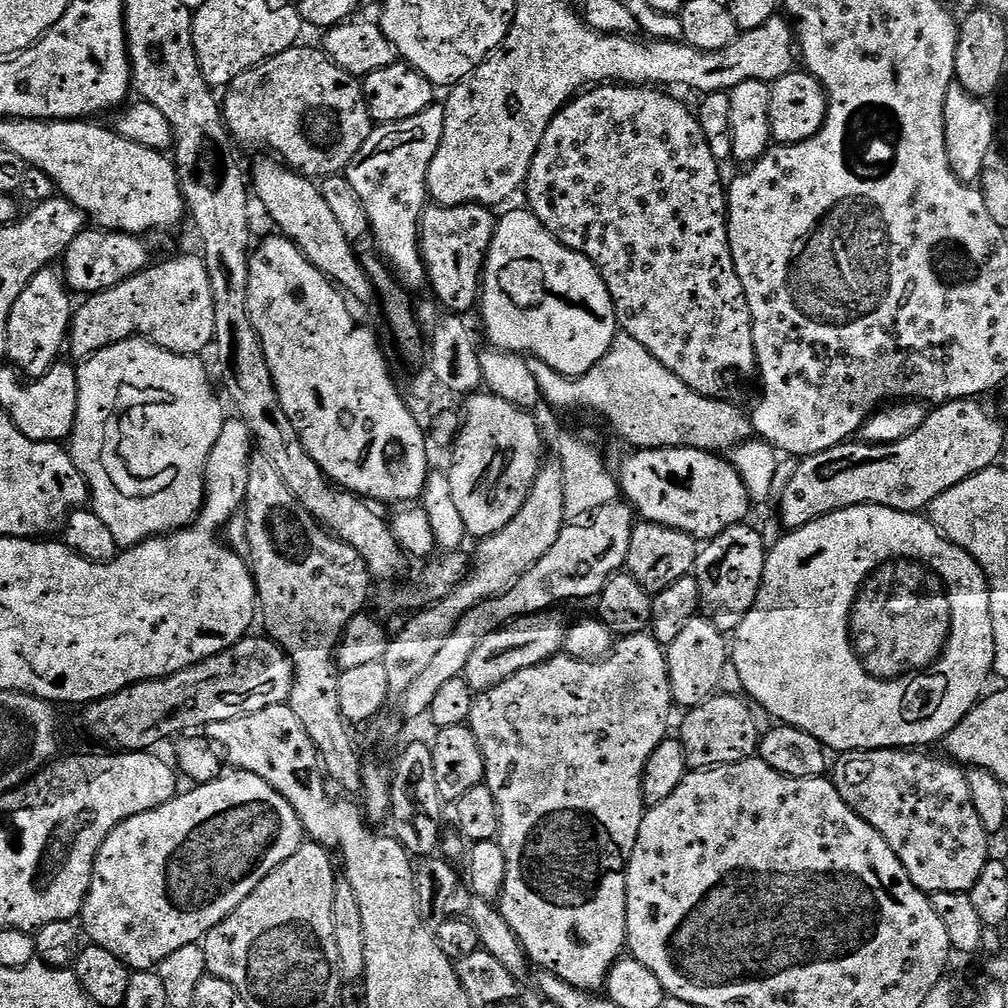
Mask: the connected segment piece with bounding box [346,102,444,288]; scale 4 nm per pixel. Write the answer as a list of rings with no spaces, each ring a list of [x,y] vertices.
[[[431,104],[422,114],[414,114],[414,118],[406,118],[402,122],[381,124],[373,127],[370,138],[362,142],[362,150],[354,154],[348,163],[346,175],[350,186],[358,194],[358,202],[365,207],[370,218],[371,239],[376,239],[376,248],[384,255],[384,260],[396,271],[396,276],[408,288],[425,287],[426,273],[424,258],[420,255],[420,217],[429,207],[428,171],[430,162],[434,162],[434,154],[438,154],[438,146],[444,133],[444,104]]]

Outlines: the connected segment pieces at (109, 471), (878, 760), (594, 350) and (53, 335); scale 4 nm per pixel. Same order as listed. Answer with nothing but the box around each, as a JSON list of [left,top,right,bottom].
[[70,338,226,549],[830,748,990,893],[478,210,618,376],[7,267,74,379]]

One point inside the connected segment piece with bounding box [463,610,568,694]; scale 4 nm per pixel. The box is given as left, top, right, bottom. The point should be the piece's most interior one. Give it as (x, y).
(529, 641)

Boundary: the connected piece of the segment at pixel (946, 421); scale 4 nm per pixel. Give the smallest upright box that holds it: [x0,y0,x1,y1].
[778,399,1004,530]

